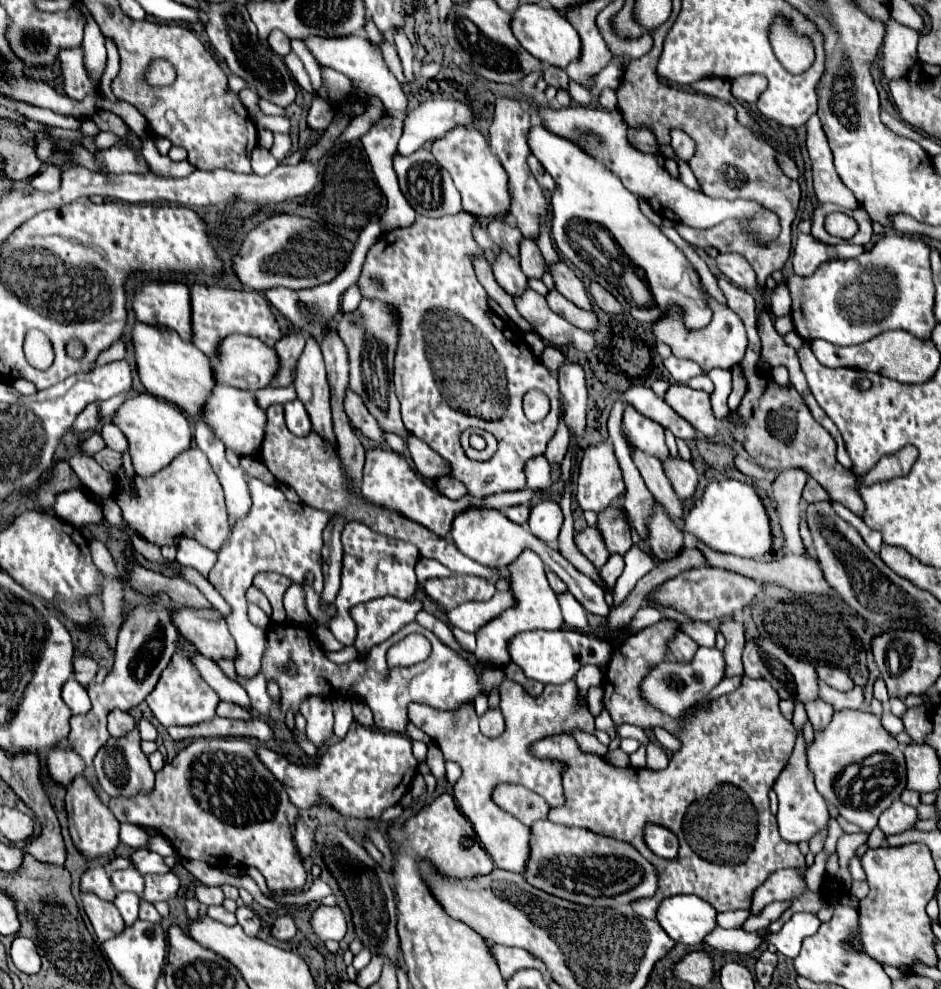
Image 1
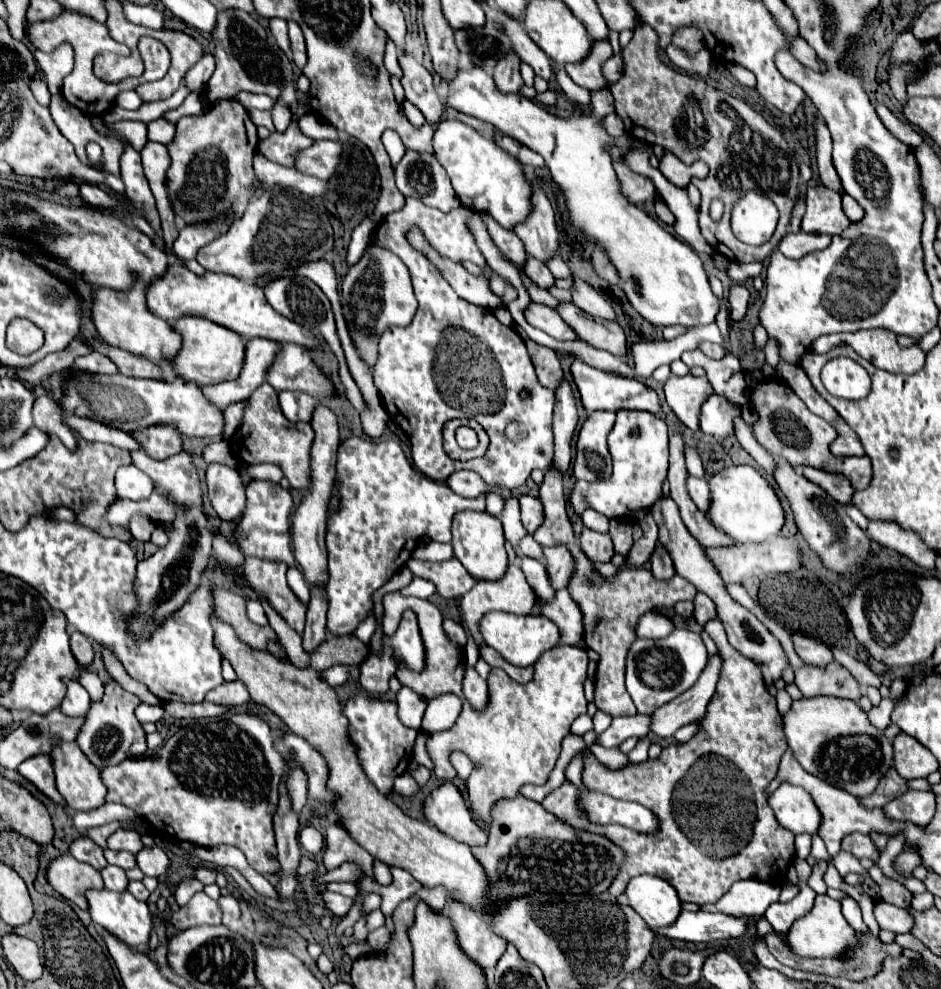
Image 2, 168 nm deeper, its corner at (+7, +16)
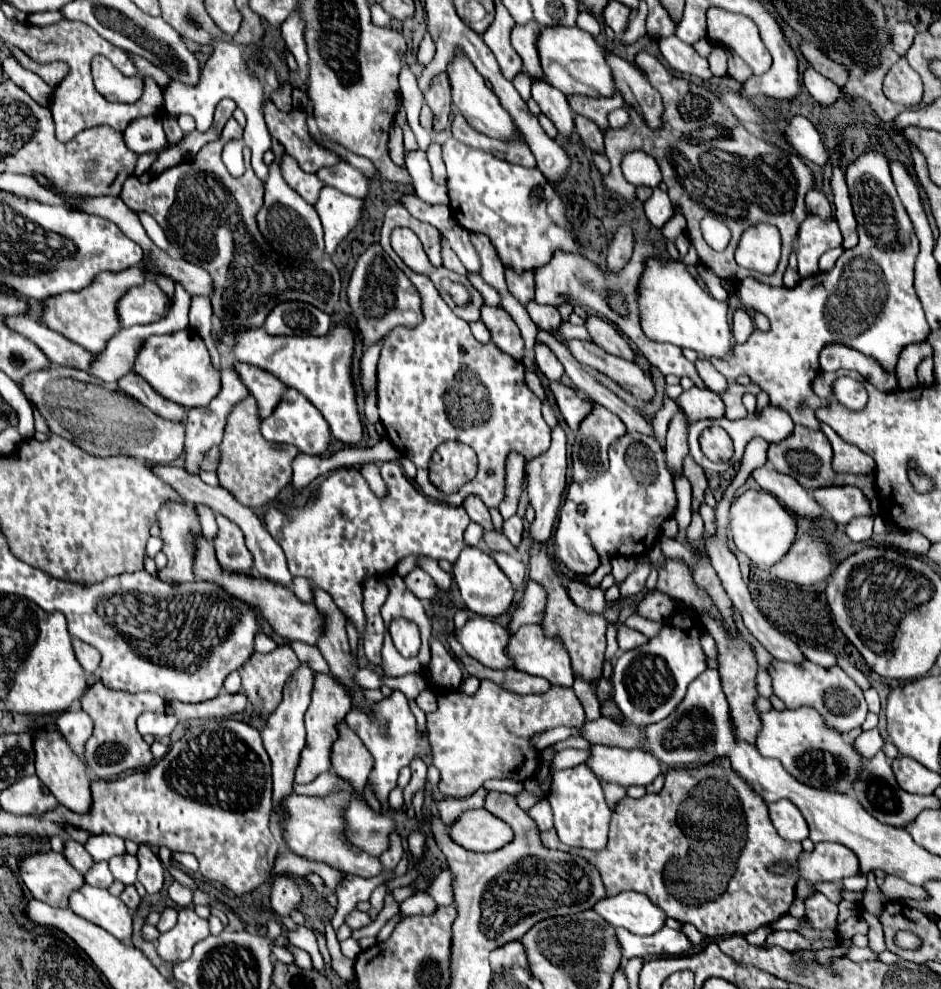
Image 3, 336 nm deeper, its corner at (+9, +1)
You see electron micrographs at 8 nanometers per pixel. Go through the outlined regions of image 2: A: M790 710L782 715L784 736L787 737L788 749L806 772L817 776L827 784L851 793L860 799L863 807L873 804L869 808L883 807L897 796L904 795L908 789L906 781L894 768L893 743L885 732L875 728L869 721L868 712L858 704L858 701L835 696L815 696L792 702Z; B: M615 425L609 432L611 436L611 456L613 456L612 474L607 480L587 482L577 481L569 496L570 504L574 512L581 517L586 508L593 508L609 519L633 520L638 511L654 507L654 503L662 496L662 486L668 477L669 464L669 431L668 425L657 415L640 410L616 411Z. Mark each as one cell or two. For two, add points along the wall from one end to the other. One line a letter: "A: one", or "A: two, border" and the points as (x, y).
A: two, border (893, 767), (880, 779), (869, 795), (860, 799)
B: one

